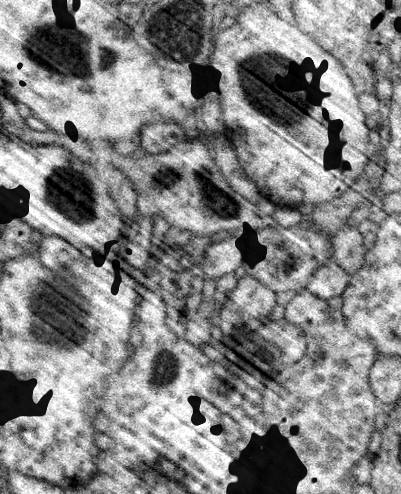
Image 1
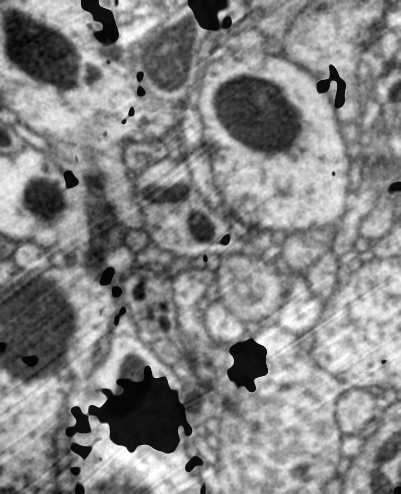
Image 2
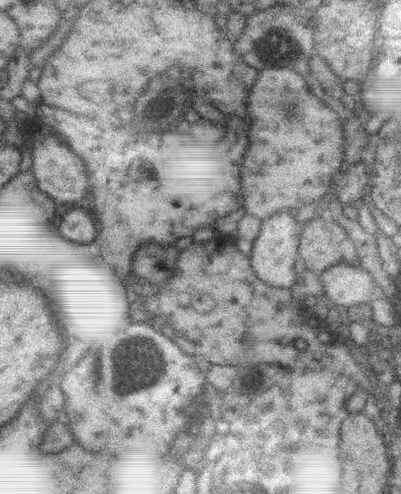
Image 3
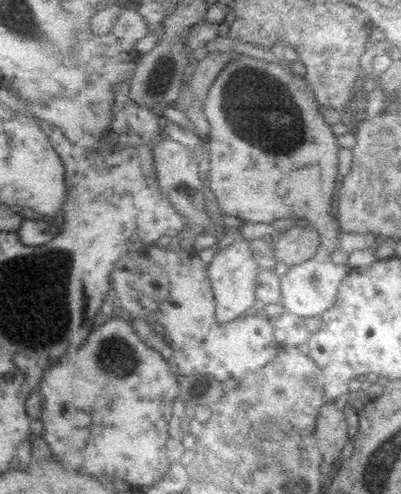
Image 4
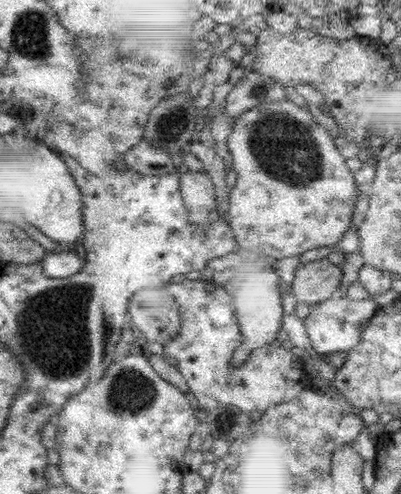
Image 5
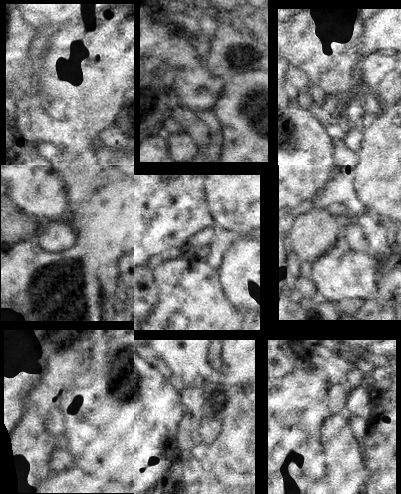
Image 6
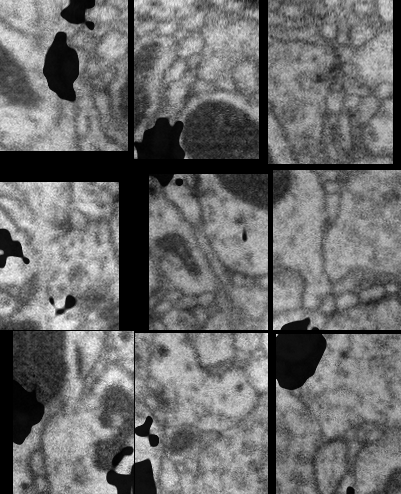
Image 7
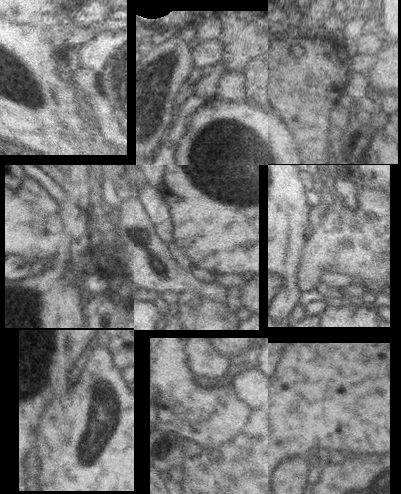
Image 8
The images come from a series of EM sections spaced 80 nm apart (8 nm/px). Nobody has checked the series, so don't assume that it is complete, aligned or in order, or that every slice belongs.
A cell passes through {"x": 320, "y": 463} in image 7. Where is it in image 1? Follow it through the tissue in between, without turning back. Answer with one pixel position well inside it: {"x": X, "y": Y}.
{"x": 389, "y": 379}

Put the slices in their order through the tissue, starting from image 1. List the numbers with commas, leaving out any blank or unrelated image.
1, 2, 8, 7, 4, 5, 6, 3

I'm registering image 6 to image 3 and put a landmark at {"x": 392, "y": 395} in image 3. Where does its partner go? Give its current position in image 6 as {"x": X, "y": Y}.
{"x": 370, "y": 400}

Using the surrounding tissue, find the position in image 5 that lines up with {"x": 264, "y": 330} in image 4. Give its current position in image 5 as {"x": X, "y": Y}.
{"x": 284, "y": 366}

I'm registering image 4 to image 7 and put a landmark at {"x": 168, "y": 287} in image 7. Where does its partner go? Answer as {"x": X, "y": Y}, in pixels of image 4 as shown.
{"x": 172, "y": 231}

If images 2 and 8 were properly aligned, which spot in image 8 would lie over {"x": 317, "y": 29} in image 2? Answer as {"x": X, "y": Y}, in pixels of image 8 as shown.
{"x": 290, "y": 72}

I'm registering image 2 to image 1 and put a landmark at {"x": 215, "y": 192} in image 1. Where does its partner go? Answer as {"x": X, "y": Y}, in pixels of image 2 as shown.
{"x": 192, "y": 212}

